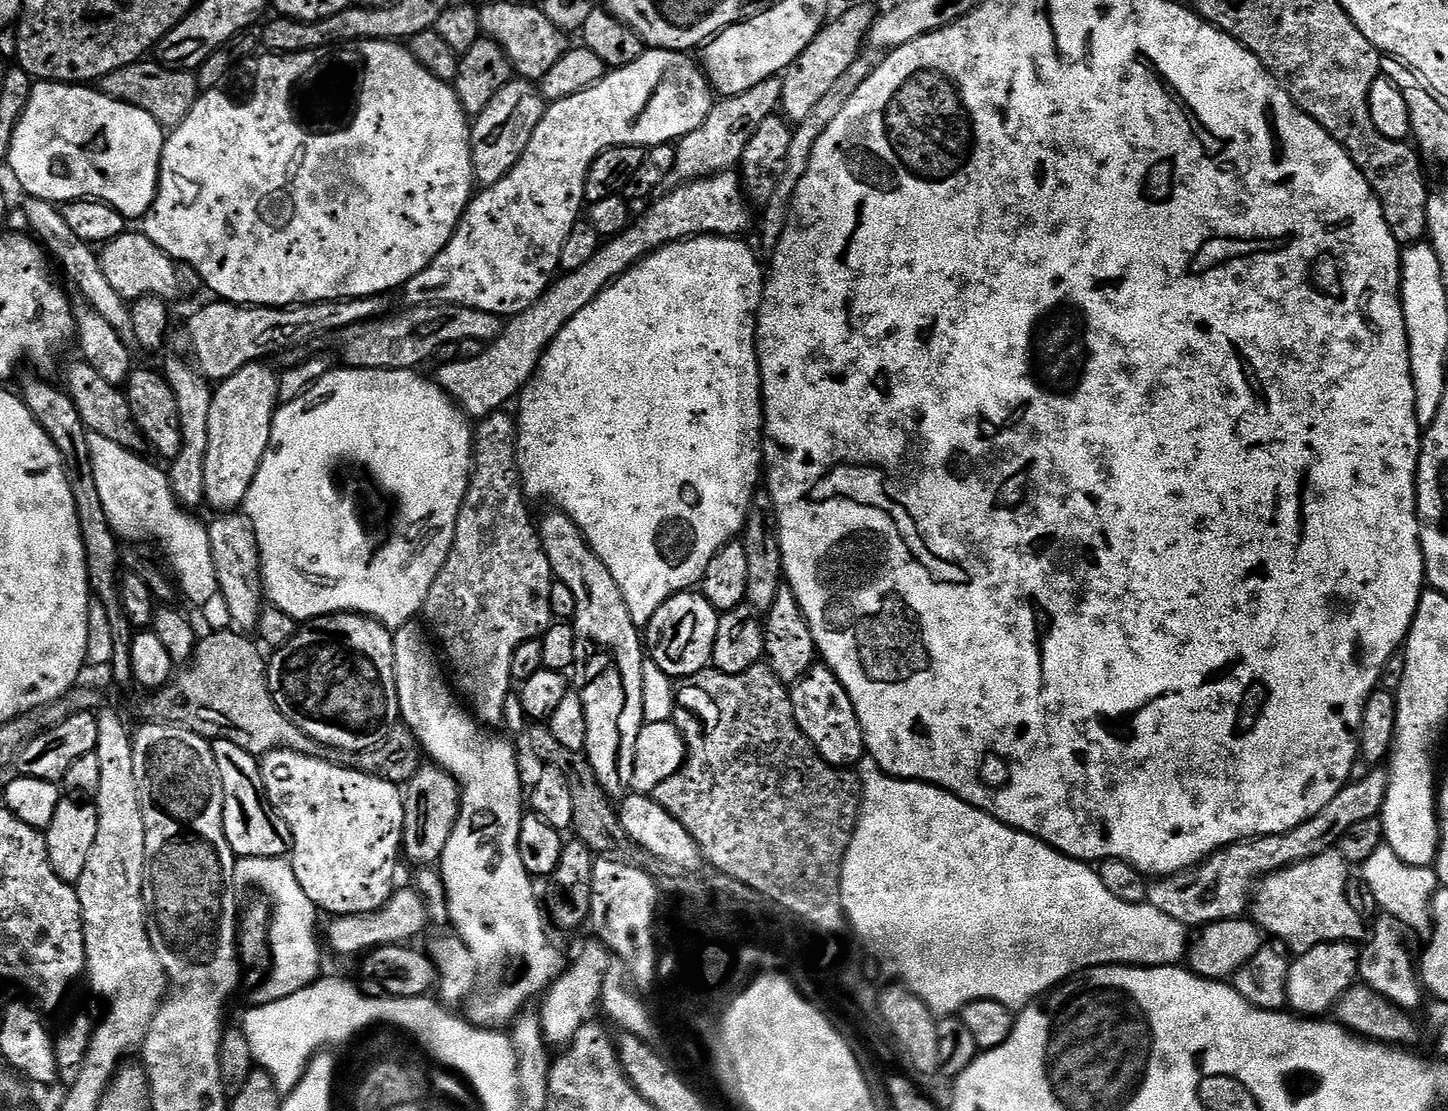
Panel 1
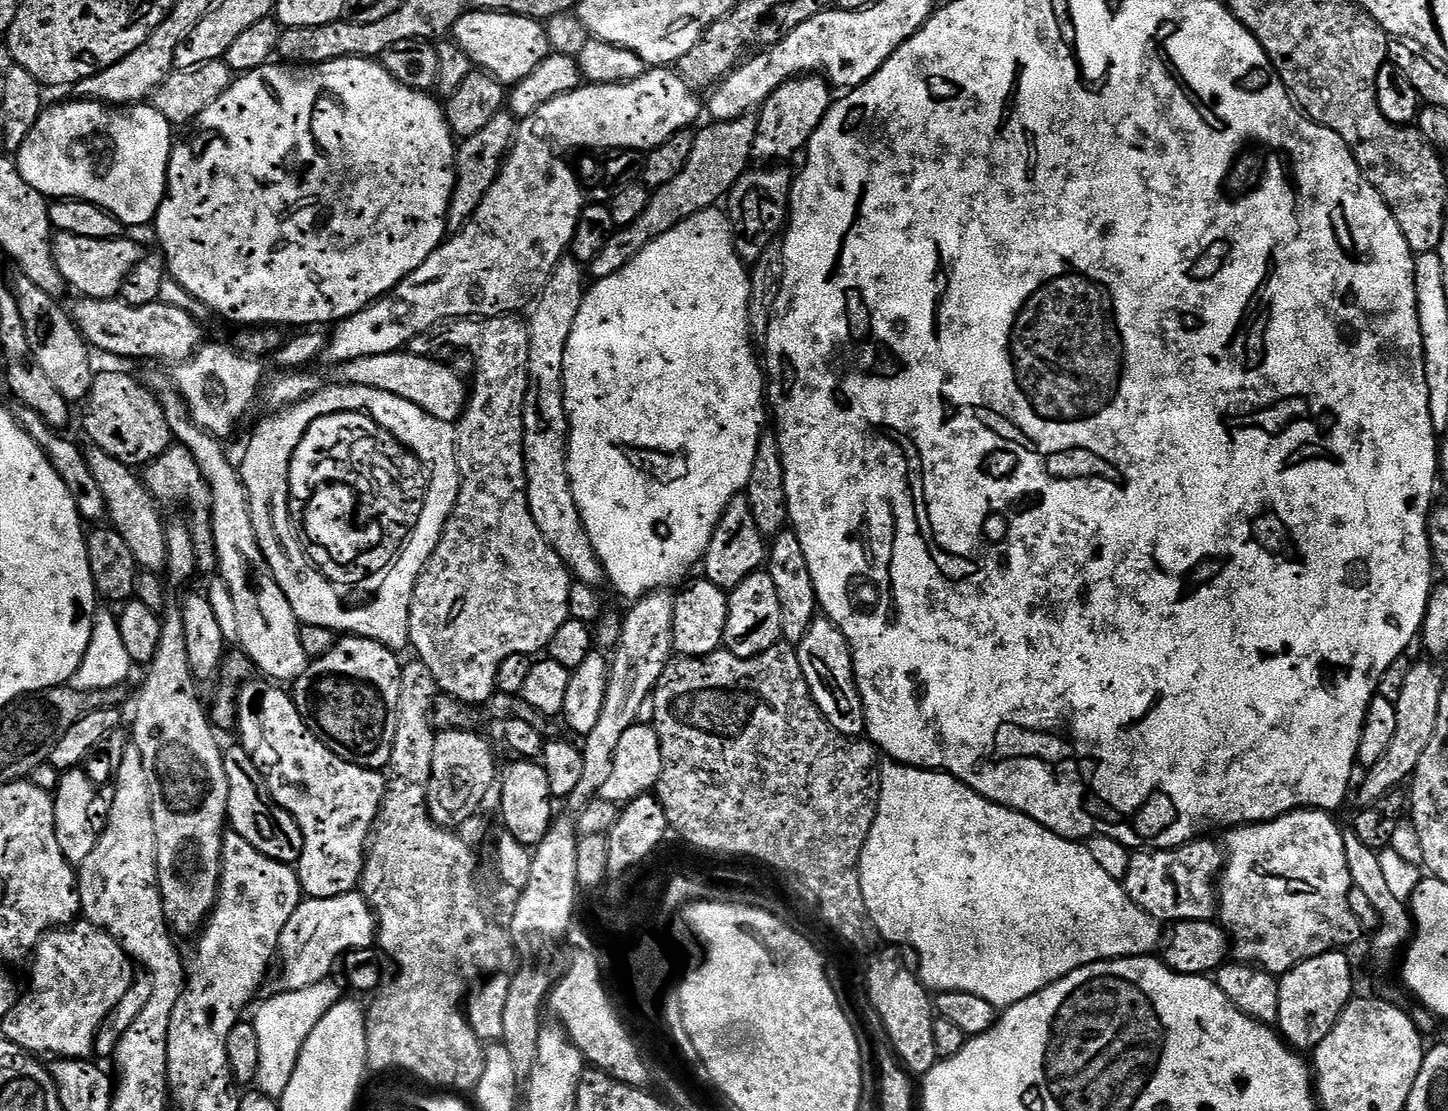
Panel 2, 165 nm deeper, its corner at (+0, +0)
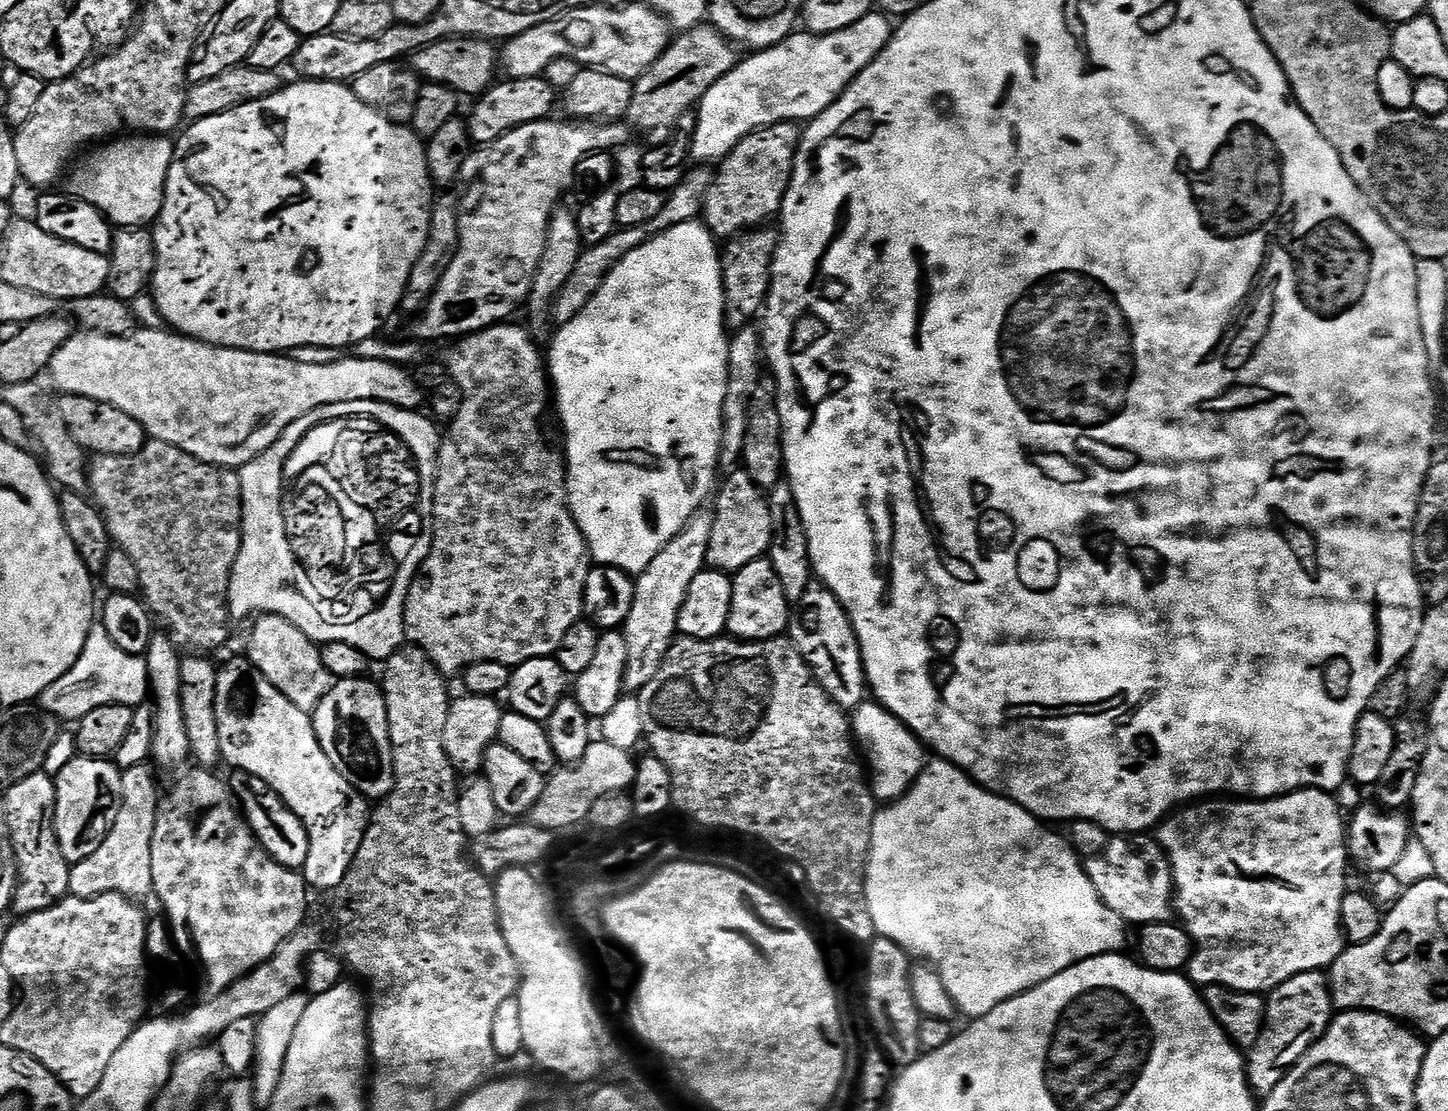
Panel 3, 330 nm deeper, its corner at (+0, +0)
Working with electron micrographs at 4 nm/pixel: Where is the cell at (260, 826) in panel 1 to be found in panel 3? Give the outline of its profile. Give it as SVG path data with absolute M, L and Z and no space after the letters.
M239 770L231 774L233 775L232 780L230 779L232 794L236 798L244 819L248 821L252 832L258 838L258 842L282 866L297 870L303 869L306 854L310 850L310 842L300 819L284 805L284 799L270 785L262 782L262 778Z

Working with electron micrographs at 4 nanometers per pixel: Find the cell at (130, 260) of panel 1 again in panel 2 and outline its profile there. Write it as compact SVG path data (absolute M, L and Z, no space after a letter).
M56 232L52 241L52 253L65 285L71 291L73 288L81 297L90 300L110 300L119 297L120 288L126 282L126 278L146 254L145 249L140 249L138 241L128 239L127 235L118 236L114 240L103 240Z

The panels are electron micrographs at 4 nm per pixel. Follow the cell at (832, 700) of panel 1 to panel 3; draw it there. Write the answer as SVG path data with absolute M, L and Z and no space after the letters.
M813 582L802 594L802 598L791 609L788 621L787 635L796 649L802 654L809 668L816 675L816 681L826 690L826 694L838 707L845 710L855 710L866 700L866 677L864 675L864 660L860 656L860 643L856 637L854 626L838 598L825 584Z

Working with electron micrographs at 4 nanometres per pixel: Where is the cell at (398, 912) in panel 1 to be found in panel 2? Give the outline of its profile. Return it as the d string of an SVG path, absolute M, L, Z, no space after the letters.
M359 891L321 900L301 899L280 939L278 960L284 963L284 969L280 972L279 991L306 990L314 982L329 979L340 959L341 963L351 953L371 949L377 936L378 920L373 905Z

